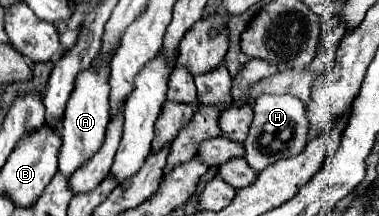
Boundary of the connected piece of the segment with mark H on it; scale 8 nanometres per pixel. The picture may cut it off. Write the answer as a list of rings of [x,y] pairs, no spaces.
[[[262,94],[254,100],[254,122],[250,126],[248,138],[244,142],[246,146],[246,162],[252,170],[262,172],[266,166],[270,166],[276,158],[290,158],[304,152],[308,144],[308,130],[310,122],[306,116],[304,102],[292,94]]]

